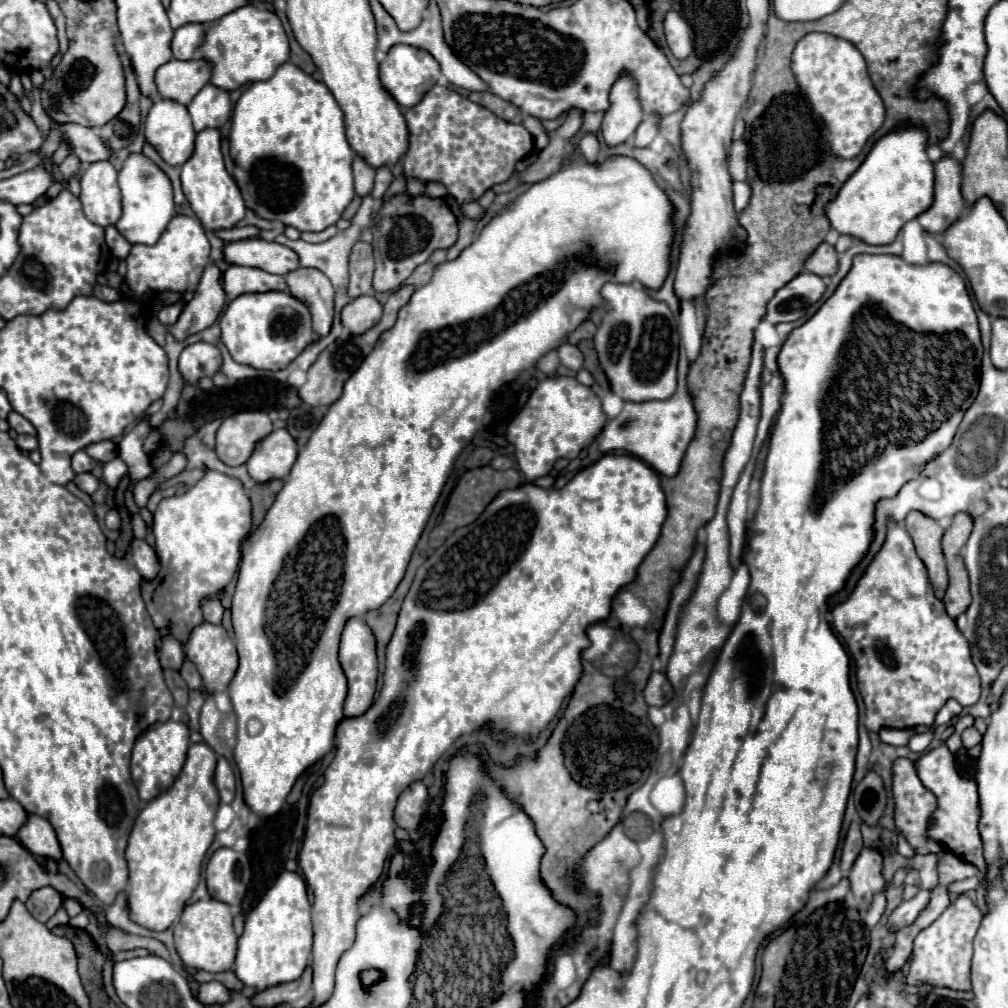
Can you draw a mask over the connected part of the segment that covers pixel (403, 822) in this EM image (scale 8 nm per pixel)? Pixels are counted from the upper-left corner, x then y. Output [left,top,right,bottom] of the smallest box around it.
[394,780,428,832]

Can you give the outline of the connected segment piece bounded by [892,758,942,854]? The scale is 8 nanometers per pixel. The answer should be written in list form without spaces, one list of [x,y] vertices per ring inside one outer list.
[[[898,758],[894,762],[894,786],[892,786],[892,794],[894,794],[894,804],[896,804],[896,814],[894,814],[896,830],[902,832],[906,836],[906,840],[910,842],[910,846],[914,850],[922,852],[922,854],[926,854],[926,852],[934,852],[934,854],[942,852],[942,846],[936,840],[926,838],[926,824],[928,824],[928,818],[930,818],[932,810],[936,808],[936,798],[918,780],[918,774],[916,774],[916,768],[914,768],[912,760]]]

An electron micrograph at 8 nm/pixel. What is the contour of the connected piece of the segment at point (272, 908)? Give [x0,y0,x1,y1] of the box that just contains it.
[234,870,312,990]

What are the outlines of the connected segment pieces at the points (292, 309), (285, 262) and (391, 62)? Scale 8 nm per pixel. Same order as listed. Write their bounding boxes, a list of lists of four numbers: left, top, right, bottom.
[[220,292,312,370],[222,238,300,276],[380,44,440,106]]

